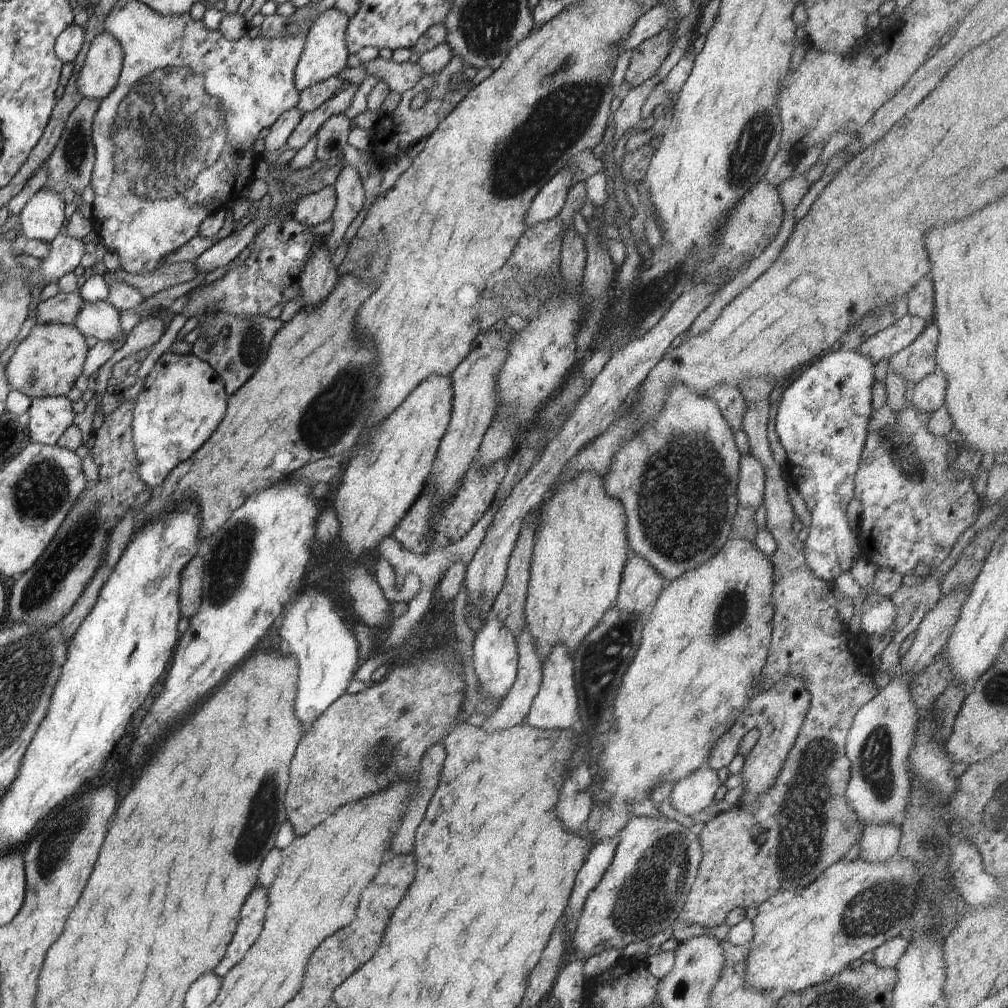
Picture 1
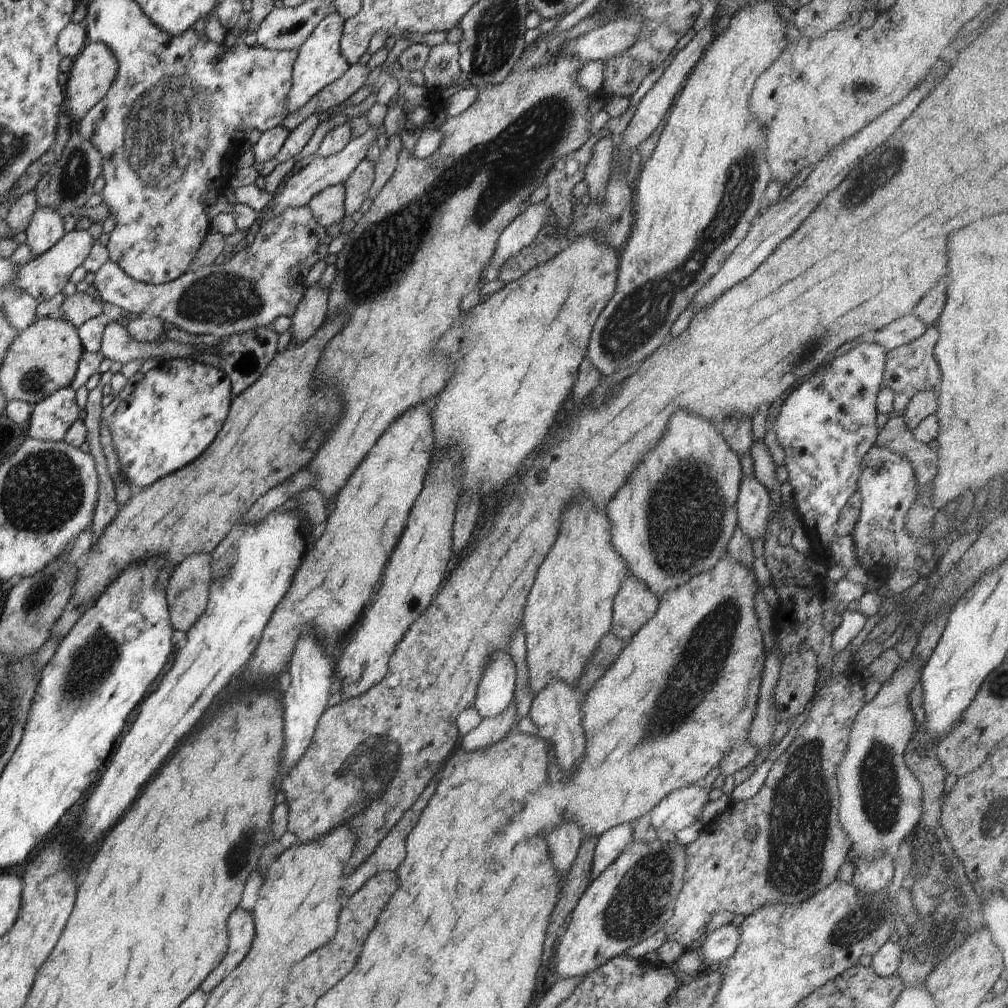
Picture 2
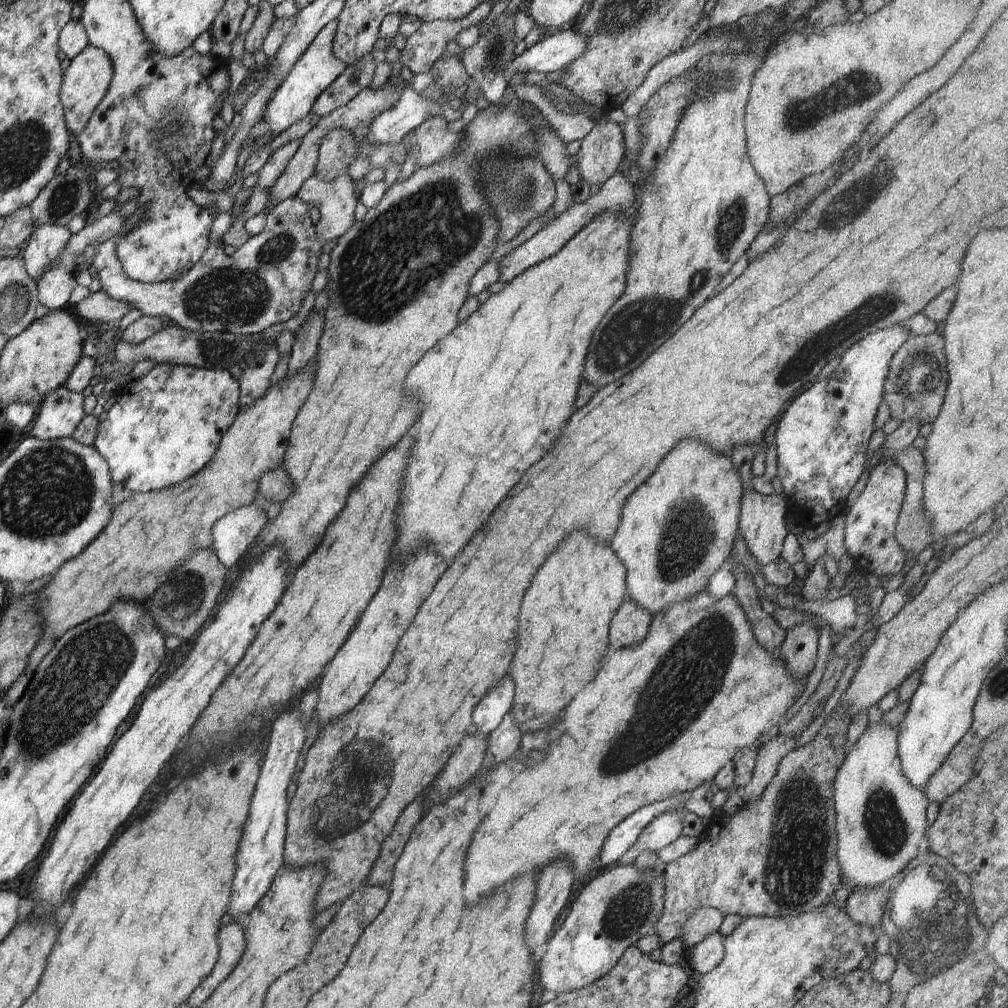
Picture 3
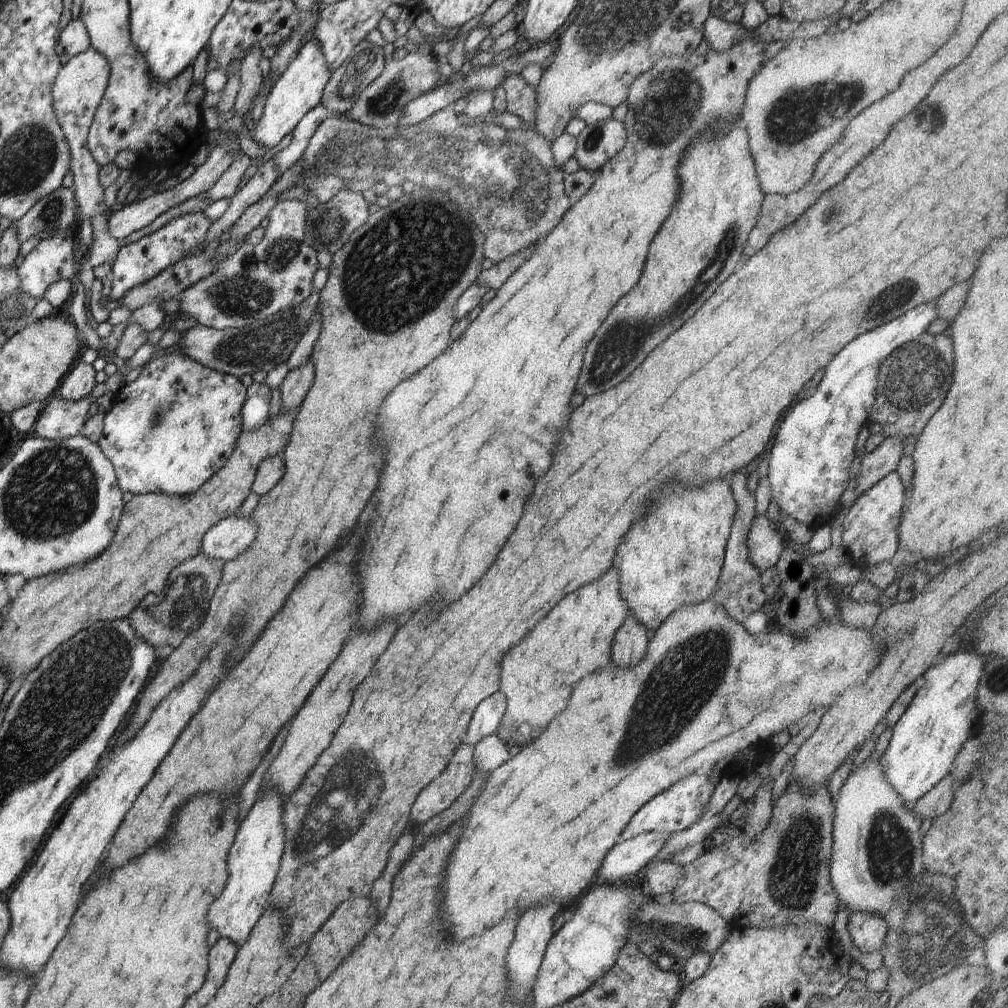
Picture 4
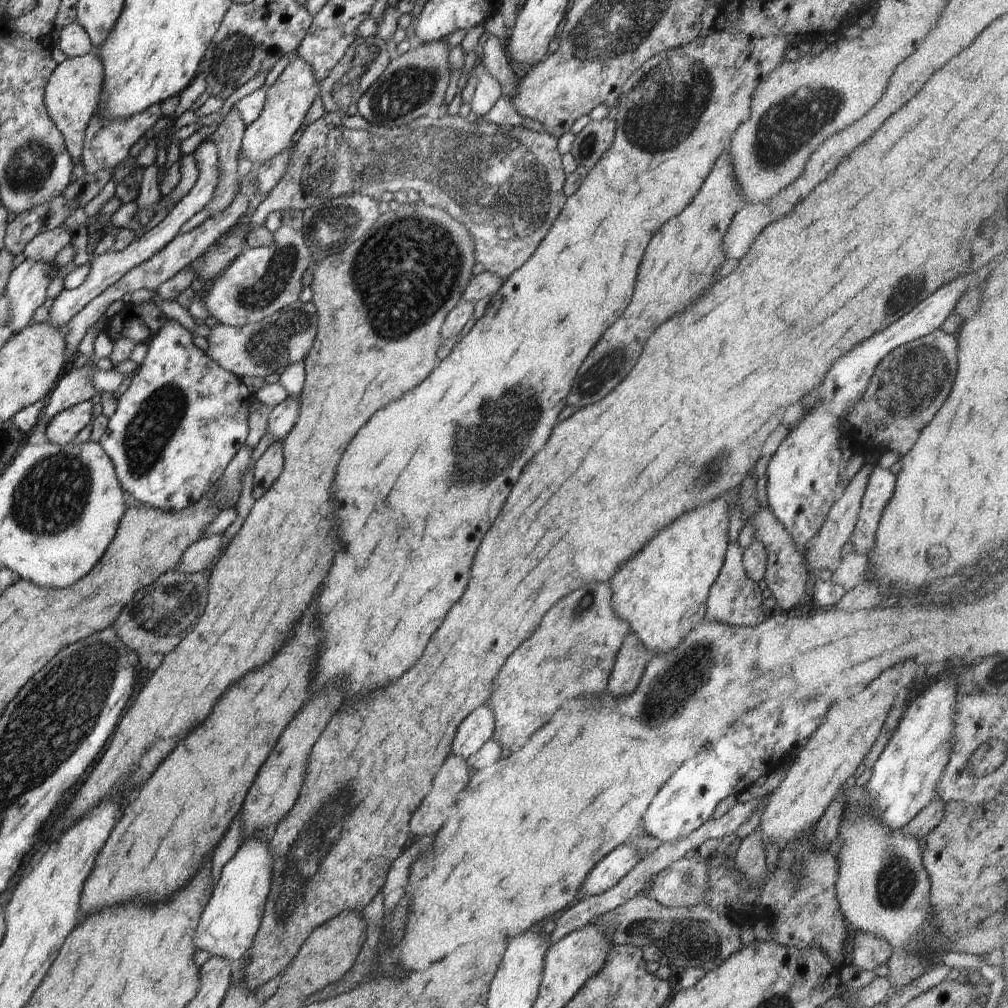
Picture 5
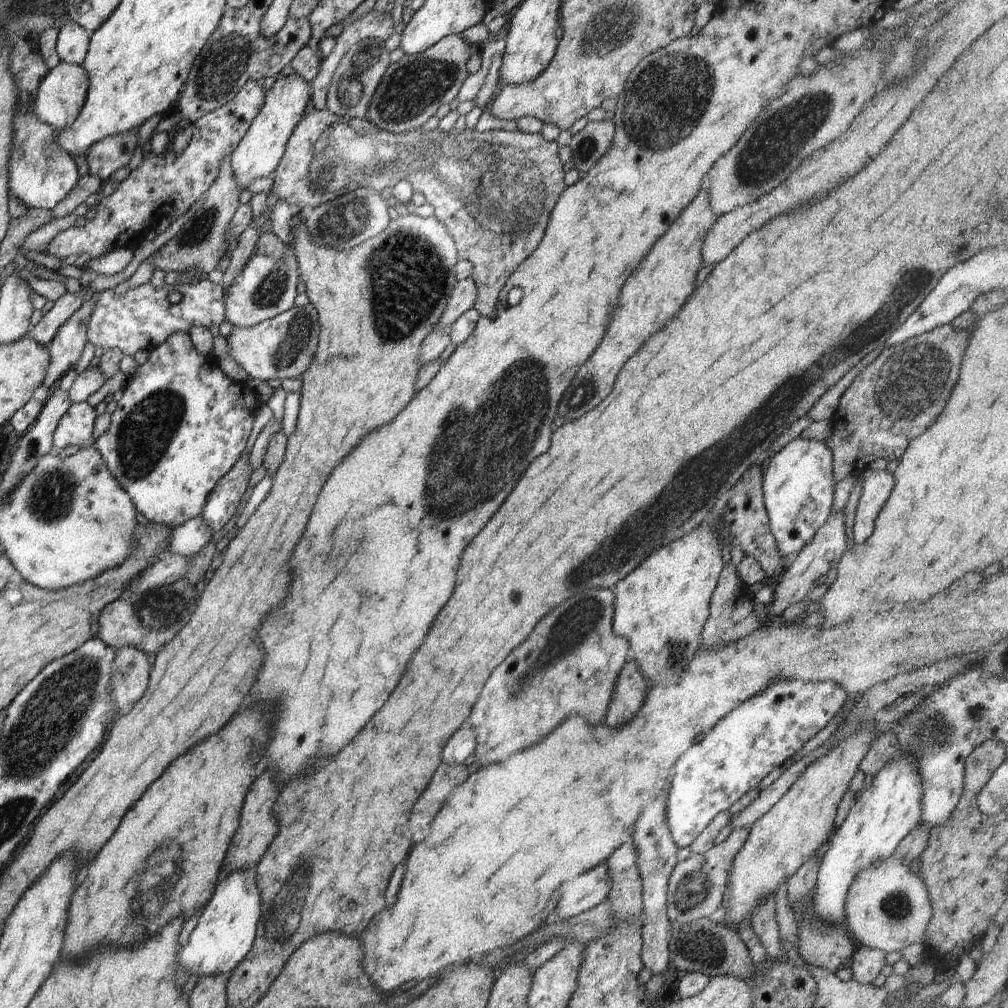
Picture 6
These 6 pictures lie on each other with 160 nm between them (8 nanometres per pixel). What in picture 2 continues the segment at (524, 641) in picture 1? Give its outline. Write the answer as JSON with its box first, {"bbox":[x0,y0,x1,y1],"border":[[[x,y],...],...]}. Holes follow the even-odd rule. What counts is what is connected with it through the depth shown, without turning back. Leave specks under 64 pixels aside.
{"bbox":[460,700,517,751],"border":[[[513,700],[504,712],[493,717],[483,718],[476,728],[460,738],[460,748],[465,751],[473,751],[486,748],[502,740],[509,734],[513,724],[517,722],[516,713],[516,703]]]}

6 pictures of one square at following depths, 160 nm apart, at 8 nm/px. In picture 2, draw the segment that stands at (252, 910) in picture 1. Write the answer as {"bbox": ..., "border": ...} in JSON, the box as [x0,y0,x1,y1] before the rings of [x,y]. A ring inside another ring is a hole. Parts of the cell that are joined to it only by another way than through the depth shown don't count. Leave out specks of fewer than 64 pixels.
{"bbox":[202,908,254,992],"border":[[[242,908],[234,910],[228,920],[228,952],[220,966],[202,982],[204,992],[212,992],[212,988],[216,988],[244,960],[244,956],[252,948],[252,940],[254,940],[252,914]]]}

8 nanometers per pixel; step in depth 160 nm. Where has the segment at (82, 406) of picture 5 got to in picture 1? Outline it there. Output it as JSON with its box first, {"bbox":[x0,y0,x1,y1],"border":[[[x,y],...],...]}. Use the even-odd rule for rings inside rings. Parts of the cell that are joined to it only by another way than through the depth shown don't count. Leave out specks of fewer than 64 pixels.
{"bbox":[28,396,76,445],"border":[[[66,396],[32,399],[32,405],[28,410],[30,442],[57,445],[62,434],[73,426],[76,418],[72,403]]]}

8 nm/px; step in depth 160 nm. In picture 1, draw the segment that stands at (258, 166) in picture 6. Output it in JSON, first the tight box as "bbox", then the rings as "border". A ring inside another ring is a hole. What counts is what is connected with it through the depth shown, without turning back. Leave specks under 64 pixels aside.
{"bbox":[293,8,349,92],"border":[[[332,8],[322,12],[317,19],[314,19],[313,26],[309,29],[304,44],[304,51],[296,66],[293,75],[293,82],[298,92],[304,92],[306,88],[320,84],[324,80],[338,76],[347,65],[349,53],[346,50],[346,26],[349,17],[342,14],[338,8]]]}

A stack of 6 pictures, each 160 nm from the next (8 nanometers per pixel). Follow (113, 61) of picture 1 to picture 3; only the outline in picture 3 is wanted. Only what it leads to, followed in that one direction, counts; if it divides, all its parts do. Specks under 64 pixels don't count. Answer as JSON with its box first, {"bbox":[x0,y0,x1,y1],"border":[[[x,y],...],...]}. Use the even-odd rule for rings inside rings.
{"bbox":[59,45,113,137],"border":[[[88,45],[71,59],[70,65],[63,74],[59,97],[63,104],[65,123],[76,137],[84,130],[92,112],[106,96],[112,77],[113,66],[110,57],[102,49]]]}

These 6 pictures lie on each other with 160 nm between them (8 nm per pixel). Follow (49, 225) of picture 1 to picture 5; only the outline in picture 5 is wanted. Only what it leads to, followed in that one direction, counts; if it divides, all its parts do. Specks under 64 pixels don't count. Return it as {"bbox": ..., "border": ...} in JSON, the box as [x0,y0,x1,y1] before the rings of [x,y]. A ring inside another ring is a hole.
{"bbox":[4,259,53,333],"border":[[[25,259],[10,273],[4,294],[11,304],[9,325],[14,333],[24,330],[32,316],[46,302],[46,289],[53,280],[48,275],[50,264]]]}

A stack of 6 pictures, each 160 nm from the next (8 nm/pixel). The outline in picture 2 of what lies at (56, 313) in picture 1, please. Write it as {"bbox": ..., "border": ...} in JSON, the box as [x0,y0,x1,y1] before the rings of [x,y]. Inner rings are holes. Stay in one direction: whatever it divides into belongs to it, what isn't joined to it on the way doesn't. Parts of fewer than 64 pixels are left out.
{"bbox":[57,292,102,328],"border":[[[86,292],[66,295],[64,302],[57,311],[57,315],[72,323],[76,328],[82,326],[82,323],[87,320],[100,316],[102,313],[102,300],[100,303],[96,302]]]}

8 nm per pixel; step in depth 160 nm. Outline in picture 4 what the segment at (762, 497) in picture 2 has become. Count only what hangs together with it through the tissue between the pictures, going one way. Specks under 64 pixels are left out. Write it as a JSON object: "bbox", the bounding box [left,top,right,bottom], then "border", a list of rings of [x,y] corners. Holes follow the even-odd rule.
{"bbox":[747,515,789,572],"border":[[[766,515],[755,516],[747,538],[750,562],[758,572],[766,572],[778,562],[780,554],[789,544],[783,540],[781,529]]]}

